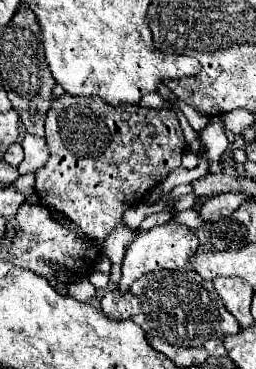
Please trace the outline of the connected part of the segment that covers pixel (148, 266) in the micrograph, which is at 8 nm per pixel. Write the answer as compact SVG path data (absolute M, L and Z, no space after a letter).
M167 222L161 226L155 226L143 234L139 234L127 248L125 258L123 258L123 276L121 276L121 284L119 290L125 292L125 288L129 288L135 280L141 278L141 274L145 272L153 272L153 270L193 270L191 258L197 254L199 250L199 238L193 234L191 228L187 228L185 224L179 222Z

